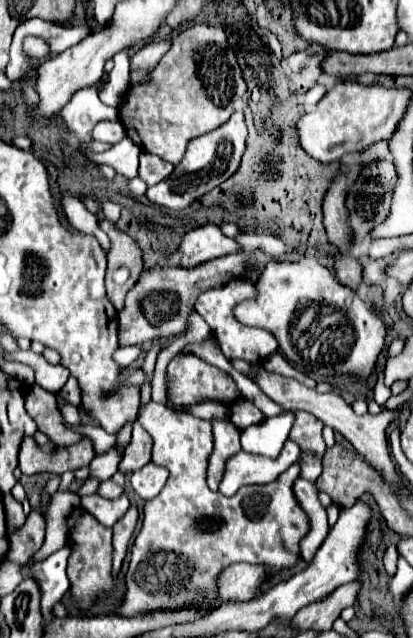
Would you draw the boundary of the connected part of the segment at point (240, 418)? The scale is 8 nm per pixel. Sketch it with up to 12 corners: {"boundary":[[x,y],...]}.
{"boundary":[[248,400],[232,408],[238,428],[258,424],[264,414]]}

